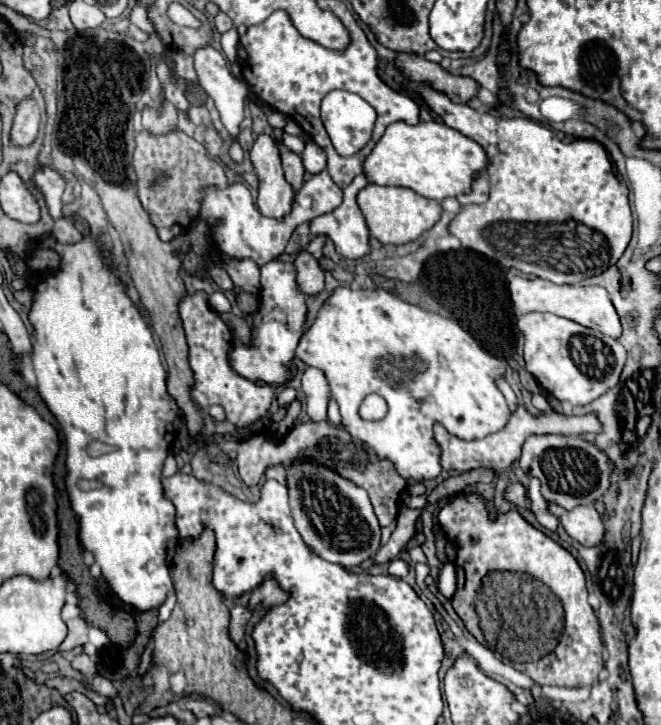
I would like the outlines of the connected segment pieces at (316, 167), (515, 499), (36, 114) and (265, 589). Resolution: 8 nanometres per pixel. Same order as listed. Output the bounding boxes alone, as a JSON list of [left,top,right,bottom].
[[302,140,326,174],[506,484,530,508],[12,100,40,146],[250,574,290,610]]

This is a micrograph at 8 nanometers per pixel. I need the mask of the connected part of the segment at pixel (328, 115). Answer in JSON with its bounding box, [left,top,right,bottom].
[322,90,376,156]

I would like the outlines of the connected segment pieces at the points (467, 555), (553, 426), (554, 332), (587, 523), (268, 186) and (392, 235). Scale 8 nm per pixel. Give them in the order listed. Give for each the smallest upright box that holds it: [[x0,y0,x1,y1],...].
[[438,492,604,686],[434,404,602,472],[517,312,626,404],[548,504,606,546],[250,134,294,218],[358,184,442,244]]

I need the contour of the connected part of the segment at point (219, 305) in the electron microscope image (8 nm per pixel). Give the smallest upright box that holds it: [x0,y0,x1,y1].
[210,292,230,312]

